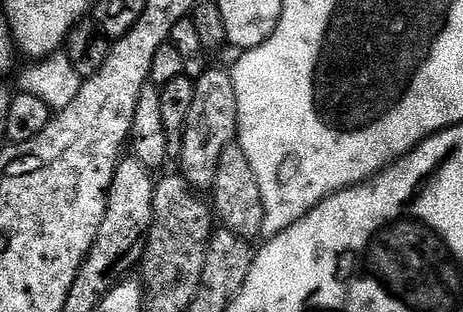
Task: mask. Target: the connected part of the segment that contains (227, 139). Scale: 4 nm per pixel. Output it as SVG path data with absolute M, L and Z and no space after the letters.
M206 67L204 74L196 77L195 98L191 111L187 114L187 126L183 134L183 150L179 157L180 171L194 186L212 185L219 158L223 150L237 140L237 119L239 101L235 99L235 82L228 71L221 68Z

